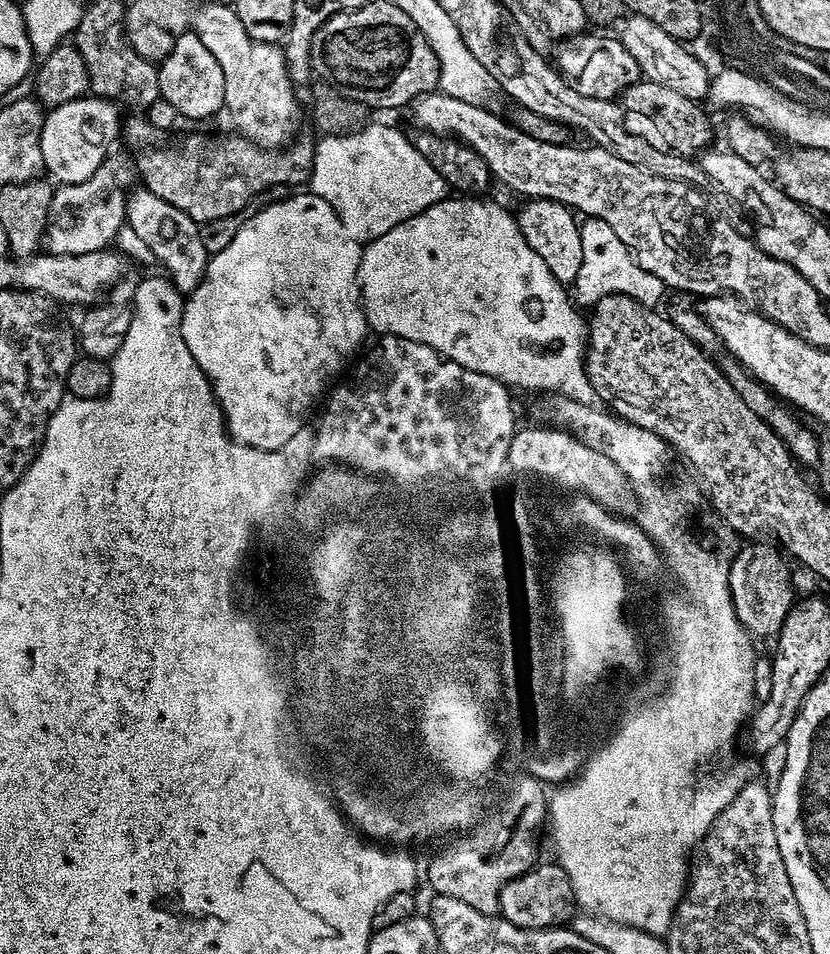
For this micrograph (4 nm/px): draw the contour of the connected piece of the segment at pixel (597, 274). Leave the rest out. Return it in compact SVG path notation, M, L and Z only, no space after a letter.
M585 219L579 225L582 240L582 266L574 283L574 300L577 305L596 305L607 296L629 296L645 306L656 306L666 293L665 281L646 270L614 234L614 229L601 220Z

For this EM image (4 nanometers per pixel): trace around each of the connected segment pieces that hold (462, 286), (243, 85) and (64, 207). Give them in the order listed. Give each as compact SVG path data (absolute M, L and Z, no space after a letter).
M464 194L460 200L445 198L434 206L422 210L414 218L406 218L394 230L386 230L378 238L367 241L363 245L358 266L358 296L362 301L364 317L368 319L368 327L380 336L397 336L410 338L410 342L422 342L422 346L430 346L438 350L446 359L458 362L458 366L466 366L466 370L474 370L478 374L486 374L495 380L501 380L509 389L525 388L528 392L544 392L568 396L571 400L588 402L593 399L592 385L588 382L588 373L584 370L584 358L588 342L588 326L585 317L580 317L577 305L570 299L570 292L558 278L550 272L550 267L530 248L522 230L519 228L517 217L500 204L495 204L488 198L477 198L472 194Z
M208 4L197 11L194 16L194 31L198 38L214 54L218 66L222 66L222 74L226 78L226 98L224 108L232 115L232 124L239 135L245 136L260 148L279 150L297 139L300 128L300 100L296 97L297 85L293 84L288 67L284 61L283 51L275 44L258 42L246 34L246 26L238 18L235 7L228 4Z
M109 158L98 166L94 175L86 178L86 182L59 185L53 191L50 202L47 251L53 256L105 251L111 245L108 243L119 234L120 227L125 227L132 176L134 180L134 168L129 161L127 164L124 160Z

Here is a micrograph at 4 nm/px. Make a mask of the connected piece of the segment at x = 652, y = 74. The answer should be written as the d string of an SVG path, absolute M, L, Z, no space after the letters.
M629 15L619 25L619 28L618 38L622 42L622 46L626 50L630 50L630 54L634 54L643 79L653 80L662 86L670 86L670 90L678 90L678 94L686 94L686 98L697 102L703 101L704 95L709 95L710 72L708 74L703 62L694 53L684 49L687 47L681 41L666 34L666 30L662 30L662 26L654 26L654 22L650 22L650 18Z

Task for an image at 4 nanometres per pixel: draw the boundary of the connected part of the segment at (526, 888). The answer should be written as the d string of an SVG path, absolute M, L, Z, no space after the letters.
M558 862L539 863L518 878L508 880L499 892L499 915L520 929L546 929L569 923L576 912L573 884Z

